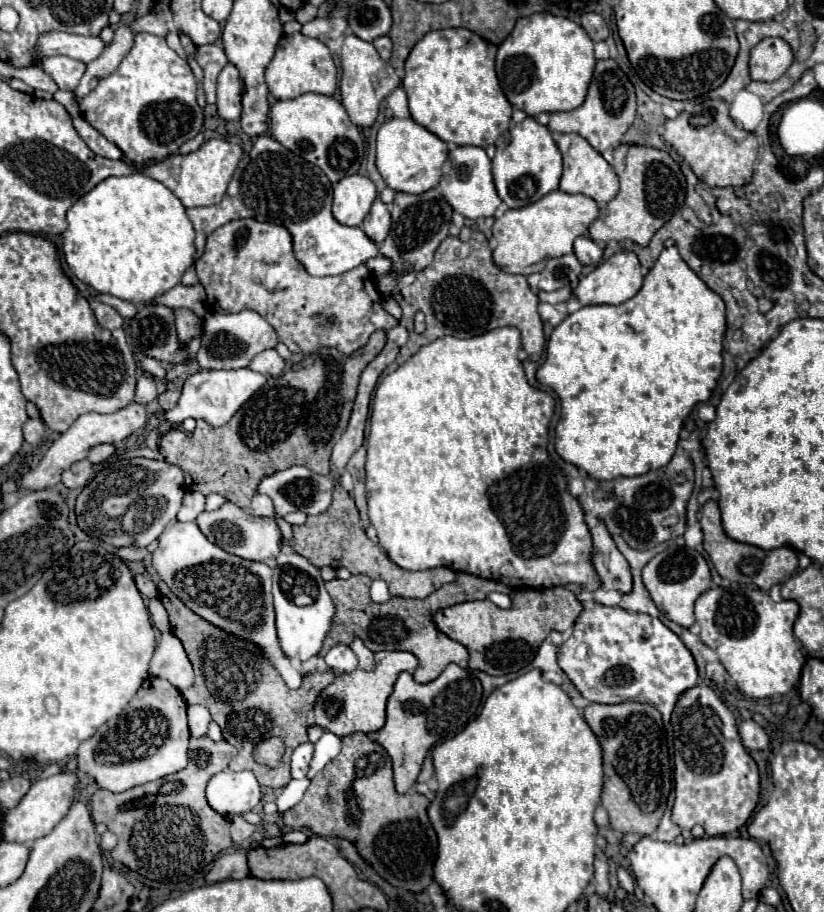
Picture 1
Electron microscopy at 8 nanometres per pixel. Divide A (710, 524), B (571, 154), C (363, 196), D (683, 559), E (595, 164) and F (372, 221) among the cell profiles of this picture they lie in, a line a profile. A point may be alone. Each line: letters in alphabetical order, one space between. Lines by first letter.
A
B E
C
D
F

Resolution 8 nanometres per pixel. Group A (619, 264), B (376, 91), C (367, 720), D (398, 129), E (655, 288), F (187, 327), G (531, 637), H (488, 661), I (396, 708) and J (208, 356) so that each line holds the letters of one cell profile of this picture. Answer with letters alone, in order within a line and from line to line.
A
B
C
D
E
F
G H
I
J

